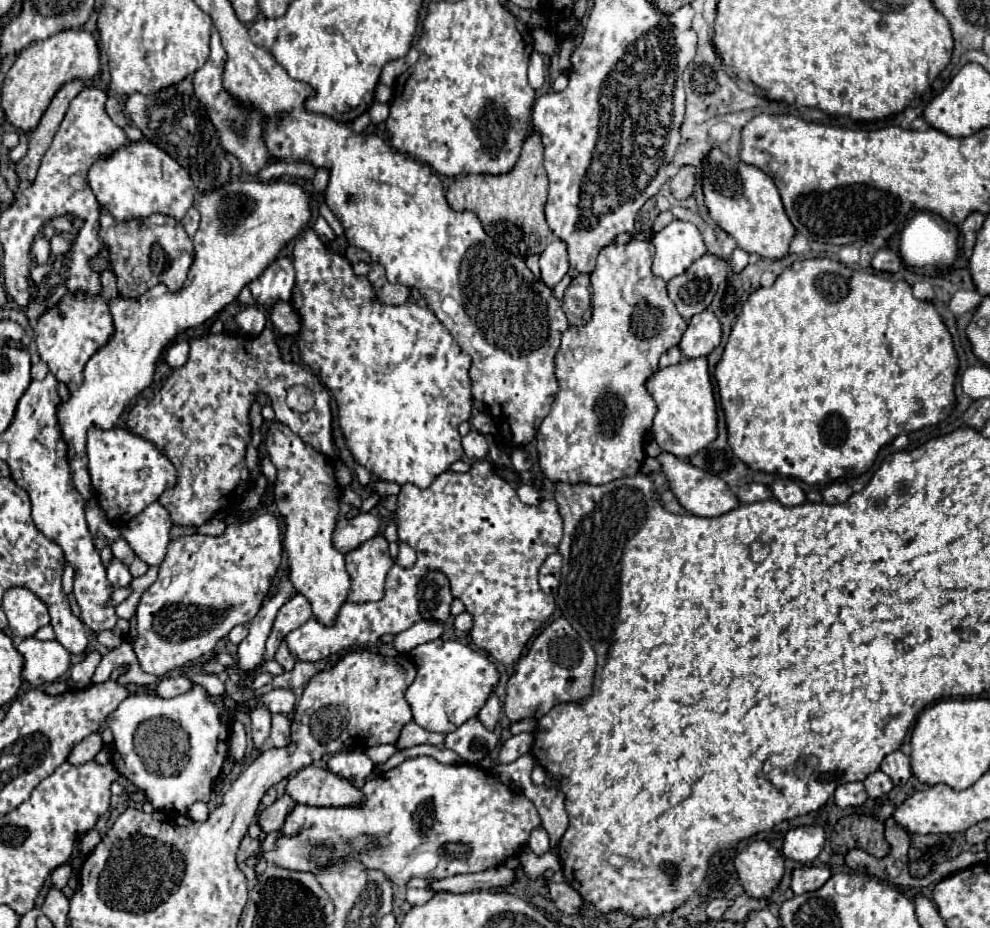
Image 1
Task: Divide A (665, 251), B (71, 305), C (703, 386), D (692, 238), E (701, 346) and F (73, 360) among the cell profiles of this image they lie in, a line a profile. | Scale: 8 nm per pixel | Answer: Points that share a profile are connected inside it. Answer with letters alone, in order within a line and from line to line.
A D
B F
C
E

